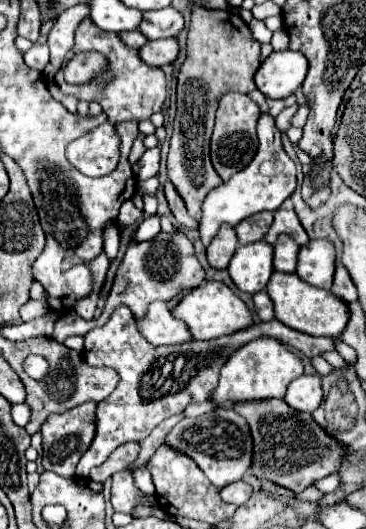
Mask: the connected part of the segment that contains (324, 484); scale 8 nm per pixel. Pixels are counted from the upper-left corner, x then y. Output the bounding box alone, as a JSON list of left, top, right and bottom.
[314,472,340,494]

